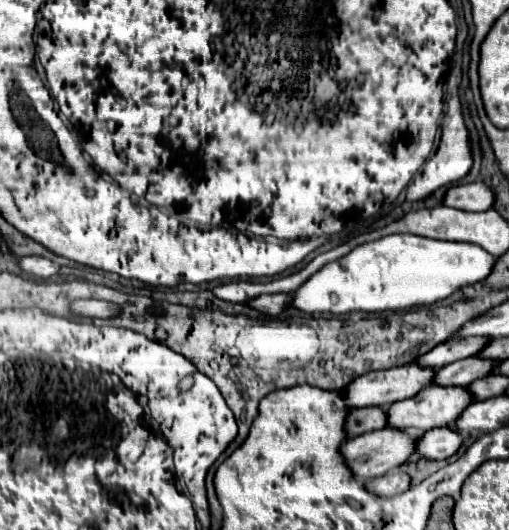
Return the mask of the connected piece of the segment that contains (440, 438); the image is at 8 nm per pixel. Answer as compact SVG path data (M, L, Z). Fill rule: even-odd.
M438 427L426 431L418 443L416 449L426 459L448 459L452 457L462 445L462 435L456 429L450 427Z

